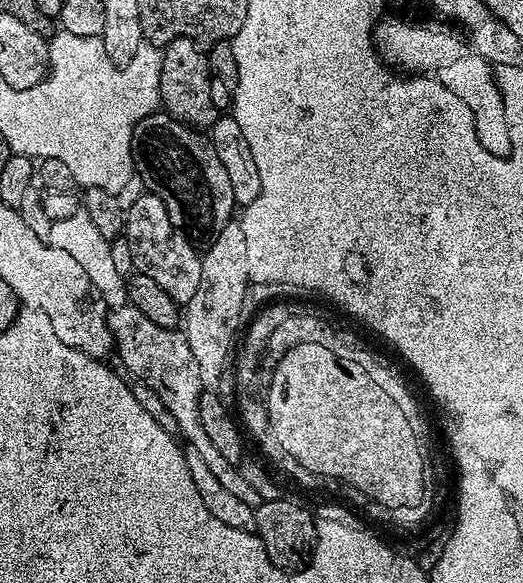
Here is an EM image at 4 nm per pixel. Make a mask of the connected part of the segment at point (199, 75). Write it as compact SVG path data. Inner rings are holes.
M185 36L164 45L160 54L160 103L163 111L197 130L211 129L218 115L214 98L210 98L210 70L205 49Z

